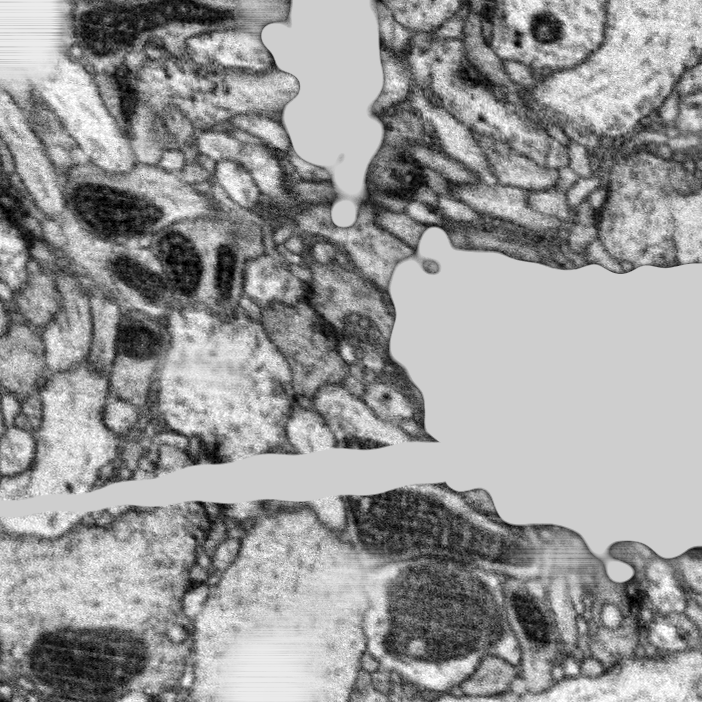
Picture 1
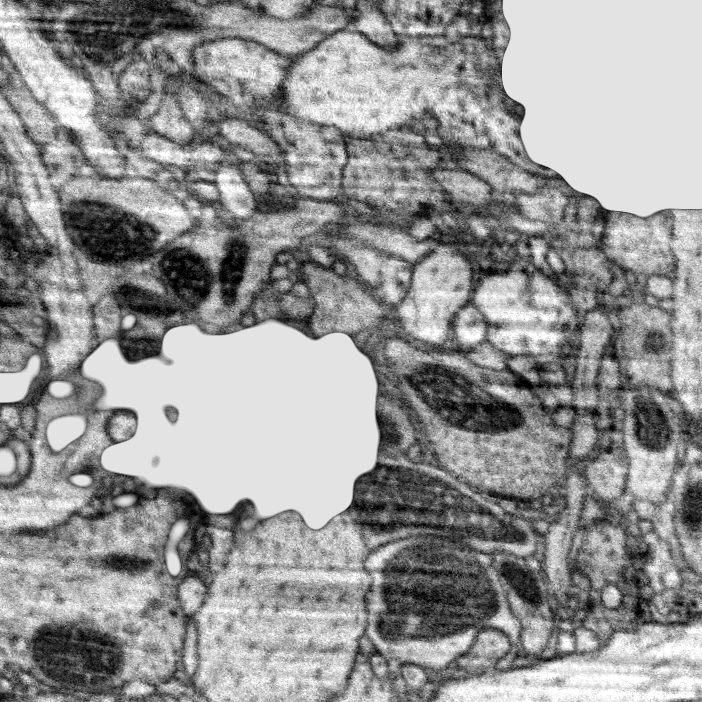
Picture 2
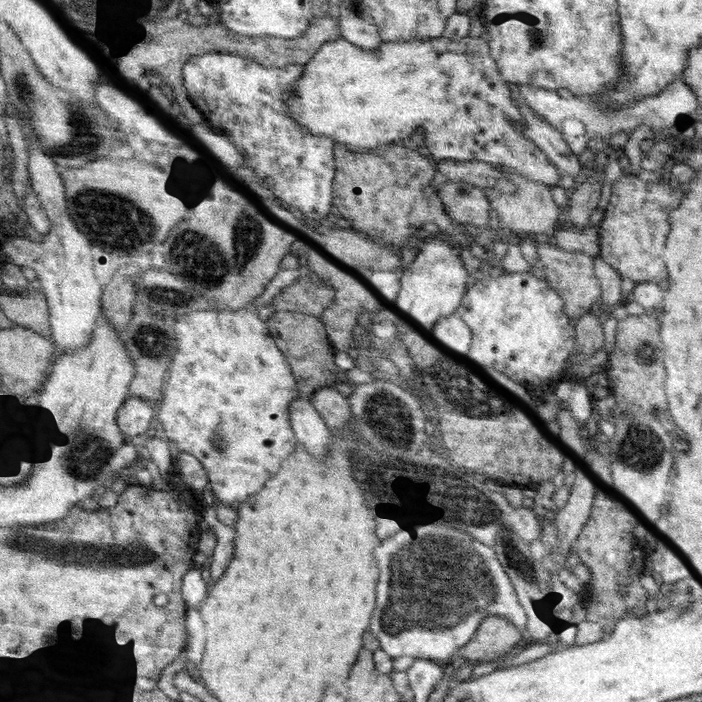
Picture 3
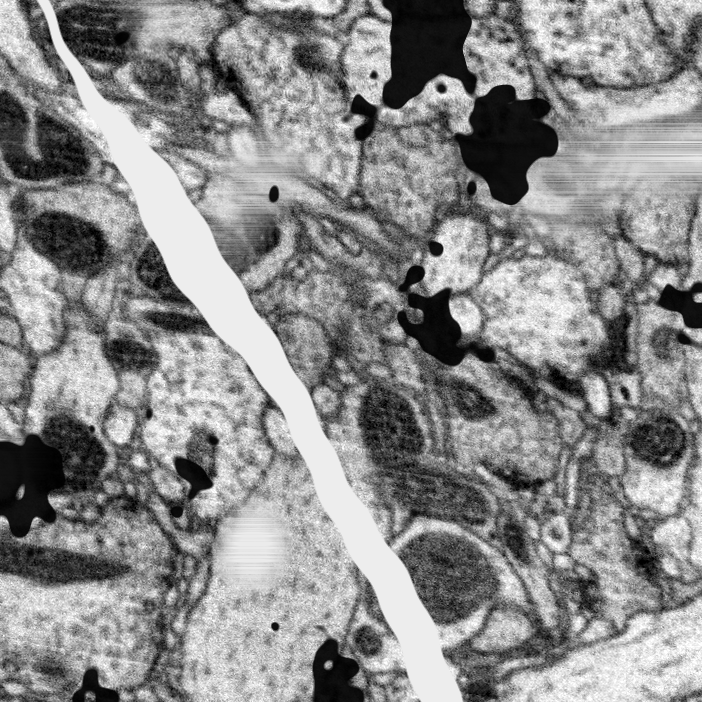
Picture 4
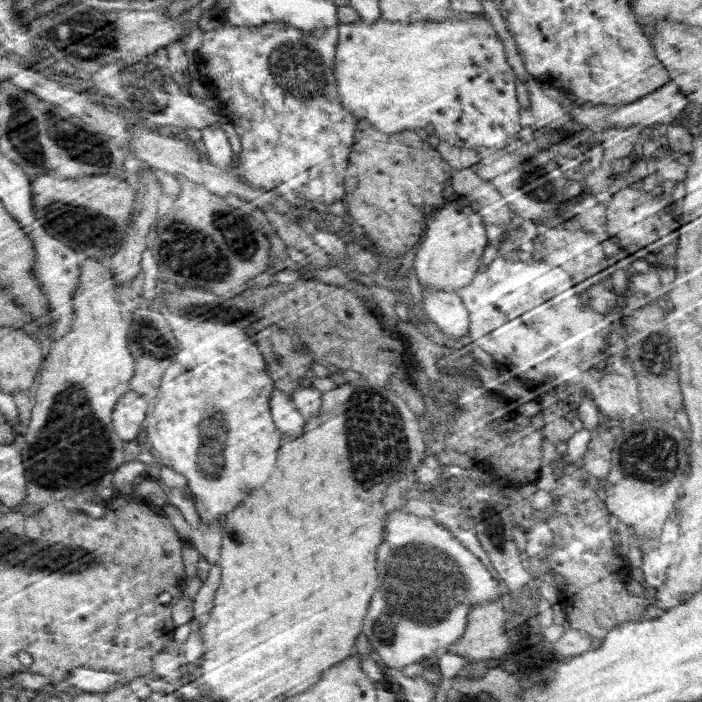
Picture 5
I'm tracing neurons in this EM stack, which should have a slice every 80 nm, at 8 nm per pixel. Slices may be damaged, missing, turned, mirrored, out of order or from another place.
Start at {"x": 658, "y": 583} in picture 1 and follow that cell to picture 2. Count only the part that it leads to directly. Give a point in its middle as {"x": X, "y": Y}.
{"x": 658, "y": 566}

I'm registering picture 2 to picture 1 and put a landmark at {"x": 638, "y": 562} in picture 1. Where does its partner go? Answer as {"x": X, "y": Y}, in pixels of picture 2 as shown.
{"x": 637, "y": 542}

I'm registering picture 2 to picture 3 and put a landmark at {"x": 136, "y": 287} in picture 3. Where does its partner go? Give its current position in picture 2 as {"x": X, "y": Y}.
{"x": 128, "y": 297}

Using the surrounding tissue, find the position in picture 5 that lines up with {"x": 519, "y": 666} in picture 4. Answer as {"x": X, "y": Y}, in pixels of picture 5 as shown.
{"x": 501, "y": 676}

